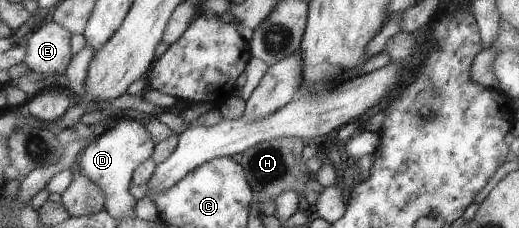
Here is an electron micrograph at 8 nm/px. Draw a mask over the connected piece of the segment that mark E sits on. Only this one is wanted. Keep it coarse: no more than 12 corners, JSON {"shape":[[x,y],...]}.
{"shape":[[45,20],[22,42],[24,63],[44,75],[64,73],[73,33]]}

